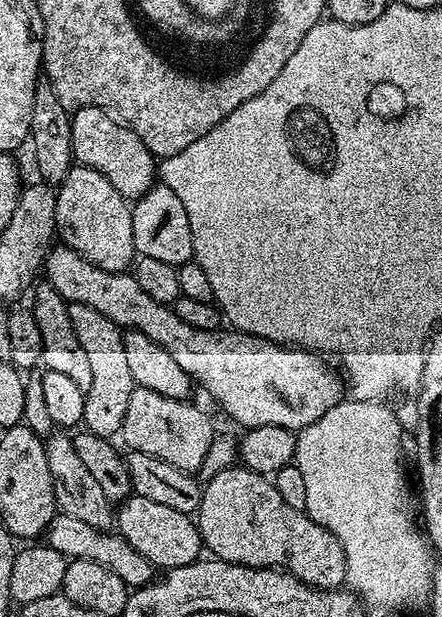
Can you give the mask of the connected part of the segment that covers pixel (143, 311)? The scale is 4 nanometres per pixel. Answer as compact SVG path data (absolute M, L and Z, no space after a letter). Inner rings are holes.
M55 245L47 253L44 278L67 304L89 304L123 331L144 332L148 340L160 344L160 348L188 372L191 383L198 385L199 382L222 405L223 412L235 418L242 428L279 426L297 432L308 424L316 424L324 412L343 401L343 375L313 350L282 346L233 328L192 328L192 324L184 324L167 303L152 300L152 296L136 284L133 273L93 266L68 245Z

